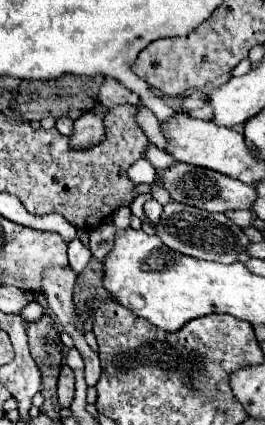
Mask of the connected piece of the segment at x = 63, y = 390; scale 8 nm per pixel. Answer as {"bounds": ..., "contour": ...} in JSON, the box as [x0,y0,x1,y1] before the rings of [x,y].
{"bounds":[58,366,74,408],"contour":[[[62,366],[58,380],[58,400],[62,408],[70,408],[74,400],[74,372],[70,366]]]}

